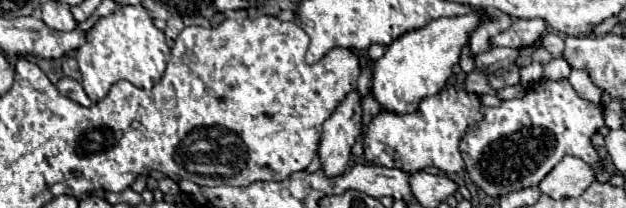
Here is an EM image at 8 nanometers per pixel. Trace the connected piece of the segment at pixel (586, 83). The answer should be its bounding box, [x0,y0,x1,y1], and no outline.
[569,70,603,104]

